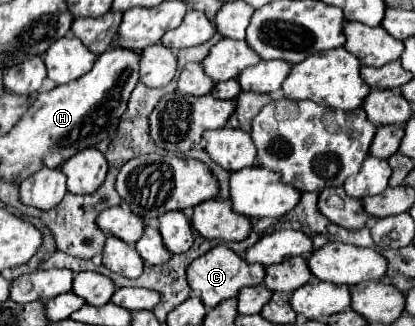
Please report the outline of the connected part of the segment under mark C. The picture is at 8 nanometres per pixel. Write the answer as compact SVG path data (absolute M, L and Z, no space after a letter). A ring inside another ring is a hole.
M218 244L212 250L208 250L202 258L196 258L188 266L186 276L188 276L190 288L200 294L204 306L206 308L214 308L222 300L236 296L240 292L240 288L262 284L262 278L266 276L266 268L264 266L258 266L258 264L246 264L246 260L240 258L236 252L232 252L224 244Z

